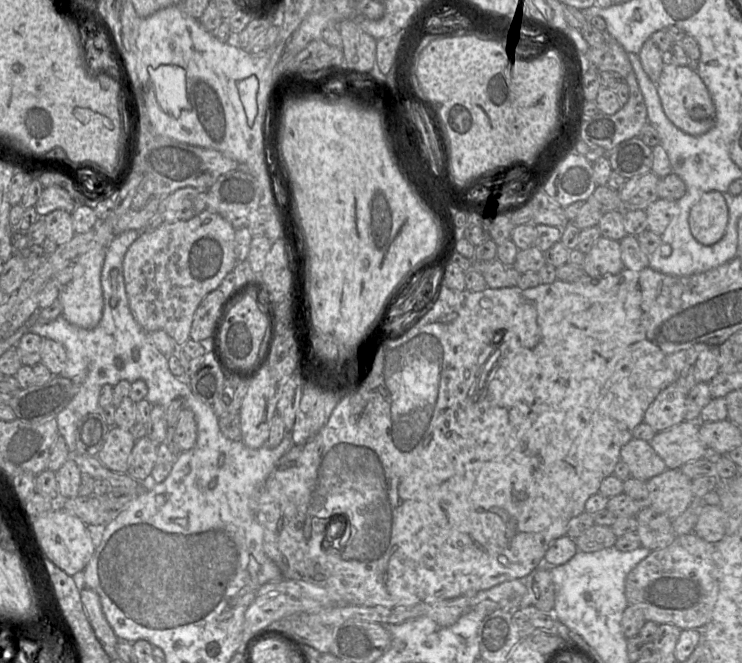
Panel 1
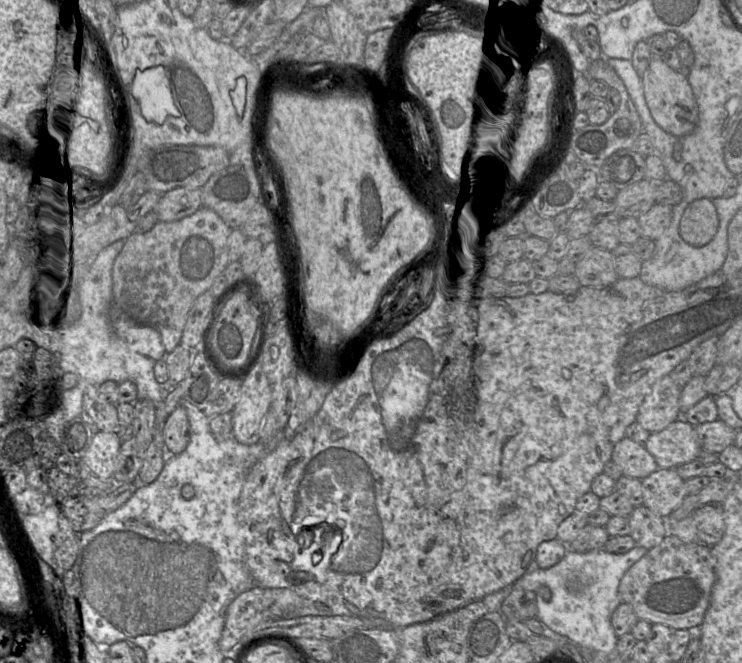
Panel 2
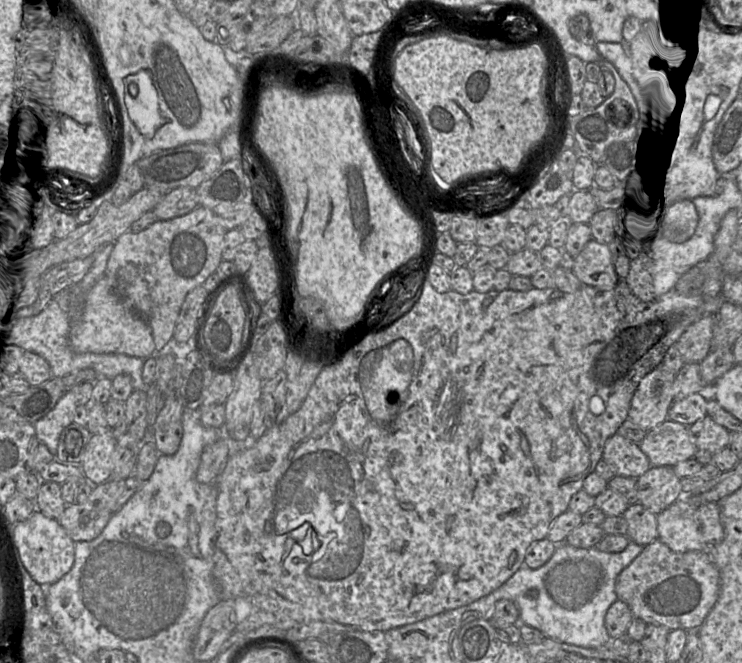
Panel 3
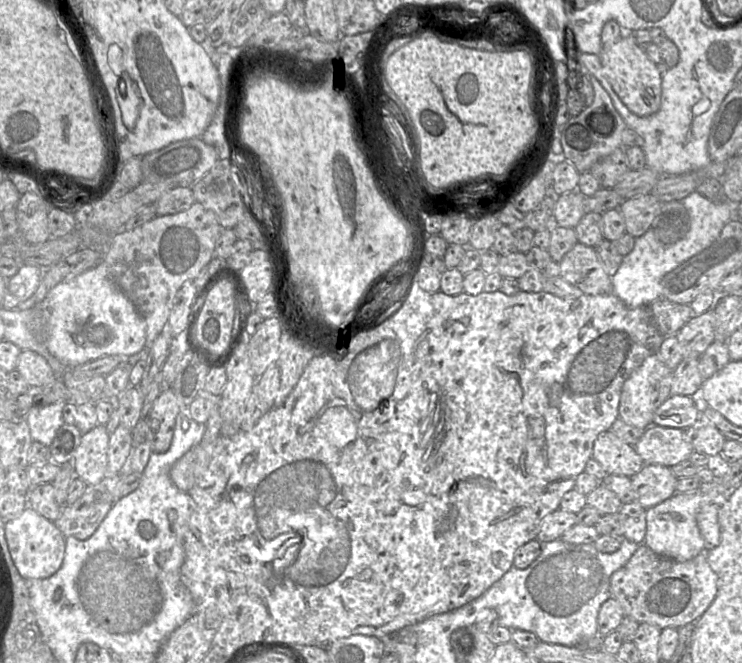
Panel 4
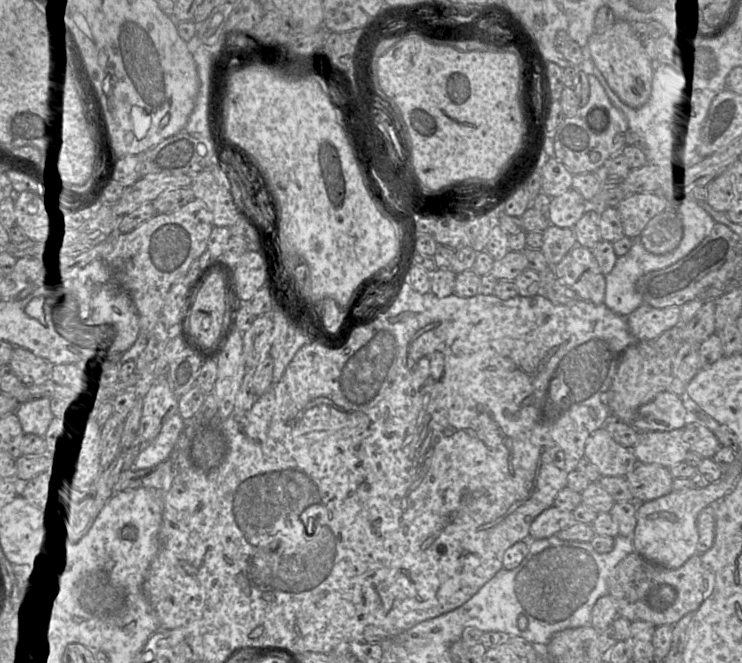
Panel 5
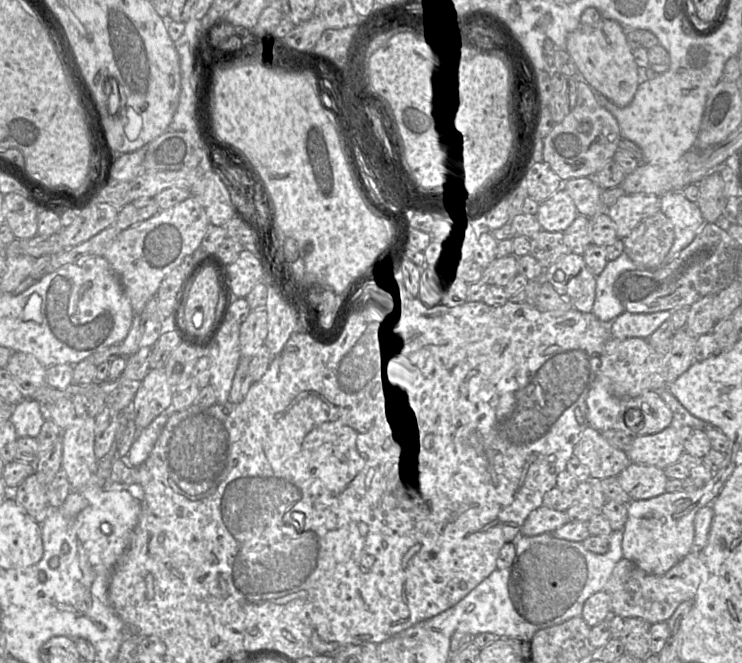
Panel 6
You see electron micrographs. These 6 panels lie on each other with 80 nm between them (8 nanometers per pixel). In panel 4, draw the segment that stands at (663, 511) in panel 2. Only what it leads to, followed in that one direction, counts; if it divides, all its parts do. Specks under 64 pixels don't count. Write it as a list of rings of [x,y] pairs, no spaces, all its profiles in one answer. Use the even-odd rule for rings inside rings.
[[[644,465],[630,479],[632,488],[636,493],[636,502],[645,509],[652,508],[677,493],[678,478],[667,466]]]

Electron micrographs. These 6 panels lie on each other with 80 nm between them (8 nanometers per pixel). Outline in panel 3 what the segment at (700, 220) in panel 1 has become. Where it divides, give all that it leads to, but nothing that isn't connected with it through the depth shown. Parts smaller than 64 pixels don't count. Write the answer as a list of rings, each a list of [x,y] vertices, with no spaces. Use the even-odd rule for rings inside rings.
[[[690,199],[668,203],[663,215],[663,231],[678,243],[689,240],[699,222],[698,211]]]

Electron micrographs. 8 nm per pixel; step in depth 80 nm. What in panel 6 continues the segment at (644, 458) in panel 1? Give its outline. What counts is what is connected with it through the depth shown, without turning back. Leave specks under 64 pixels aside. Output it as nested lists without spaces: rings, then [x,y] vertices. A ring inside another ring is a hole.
[[[590,426],[581,433],[573,455],[588,467],[592,481],[617,477],[631,464],[627,452],[611,445],[602,432]]]

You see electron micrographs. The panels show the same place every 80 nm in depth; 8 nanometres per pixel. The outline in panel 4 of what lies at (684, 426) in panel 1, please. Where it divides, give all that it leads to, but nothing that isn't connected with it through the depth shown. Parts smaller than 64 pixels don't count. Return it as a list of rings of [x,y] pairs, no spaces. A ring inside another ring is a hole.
[[[652,425],[643,431],[634,446],[645,465],[662,465],[669,468],[689,460],[694,448],[687,441],[685,430]]]

